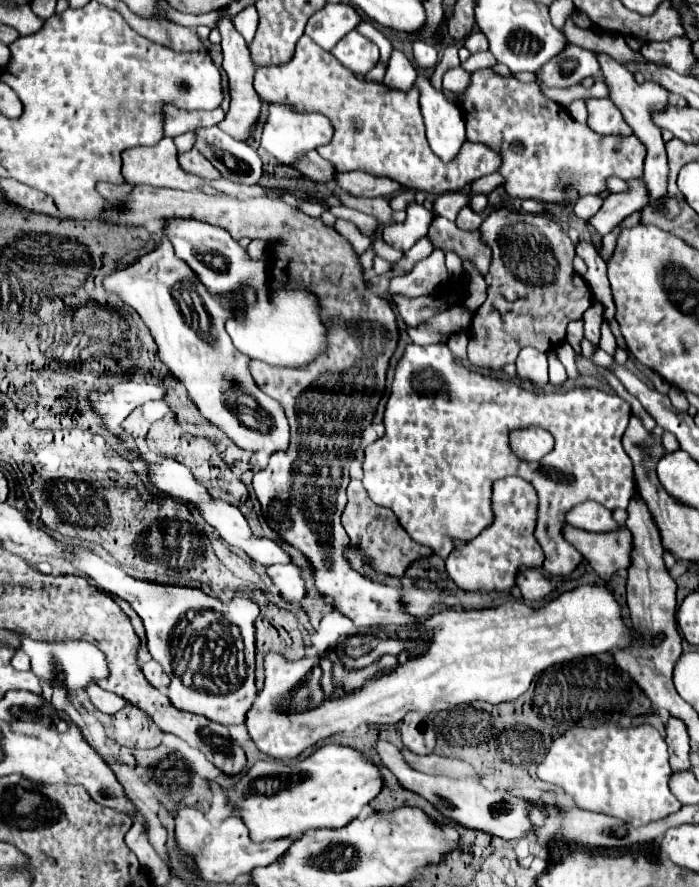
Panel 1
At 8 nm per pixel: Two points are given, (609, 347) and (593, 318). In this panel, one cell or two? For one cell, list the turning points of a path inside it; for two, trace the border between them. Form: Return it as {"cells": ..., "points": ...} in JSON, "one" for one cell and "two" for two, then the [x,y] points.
{"cells":"two","points":[[599,346],[599,342],[601,339],[601,326],[603,326],[604,317]]}

